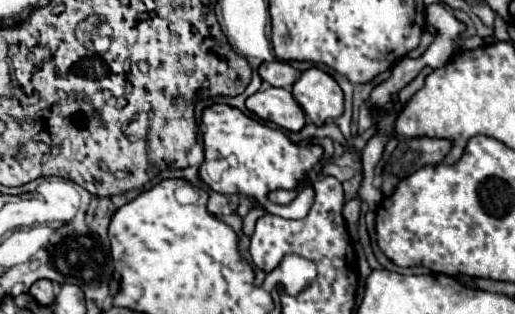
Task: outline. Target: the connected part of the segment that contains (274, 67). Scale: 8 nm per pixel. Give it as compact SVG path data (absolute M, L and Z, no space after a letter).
M276 59L270 63L262 63L258 67L258 73L272 87L290 87L298 79L298 71L290 63L276 61Z

